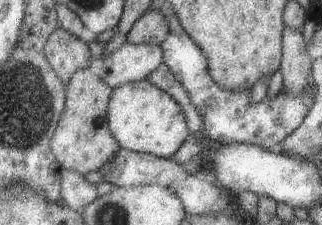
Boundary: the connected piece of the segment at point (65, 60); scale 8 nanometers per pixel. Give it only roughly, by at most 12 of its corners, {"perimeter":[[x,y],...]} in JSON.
{"perimeter":[[61,27],[44,55],[64,84],[92,60],[87,45]]}

